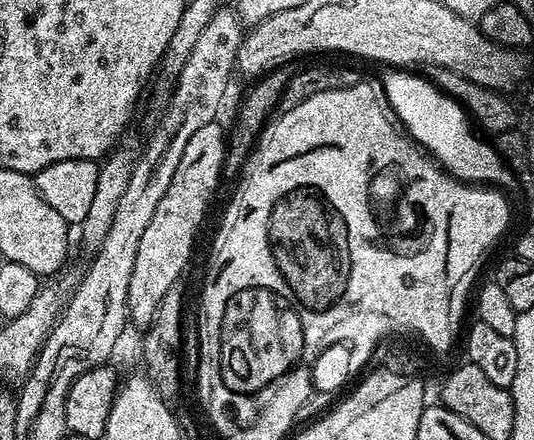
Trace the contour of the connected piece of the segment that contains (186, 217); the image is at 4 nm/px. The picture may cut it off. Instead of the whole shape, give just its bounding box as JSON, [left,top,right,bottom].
[127,121,227,328]

